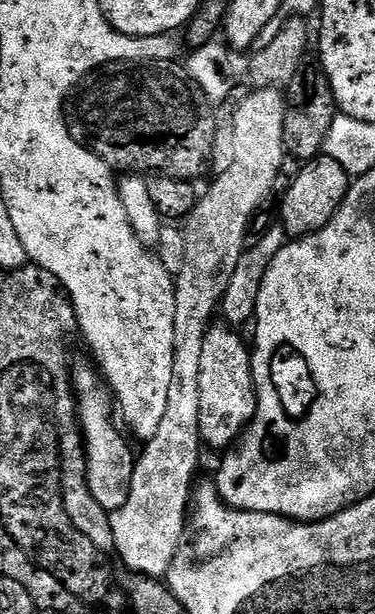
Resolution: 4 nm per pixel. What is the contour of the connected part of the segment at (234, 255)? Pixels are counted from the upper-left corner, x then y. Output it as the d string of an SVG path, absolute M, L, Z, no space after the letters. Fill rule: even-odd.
M262 87L250 92L249 96L246 94L242 98L235 113L235 161L231 169L214 178L214 183L206 189L202 199L196 200L183 223L187 253L183 269L175 277L175 365L171 373L171 389L167 393L167 410L163 413L163 421L157 432L144 444L145 452L142 455L140 452L134 462L127 505L108 516L109 531L113 534L120 562L138 575L168 576L173 559L186 538L187 512L191 507L191 488L195 483L193 474L197 471L197 462L203 452L199 429L199 361L203 361L203 341L218 314L223 293L227 293L227 281L231 281L231 273L235 273L235 265L239 265L239 257L245 252L245 234L249 231L249 222L260 209L261 202L272 193L281 175L281 166L287 160L283 141L286 96L276 87Z

